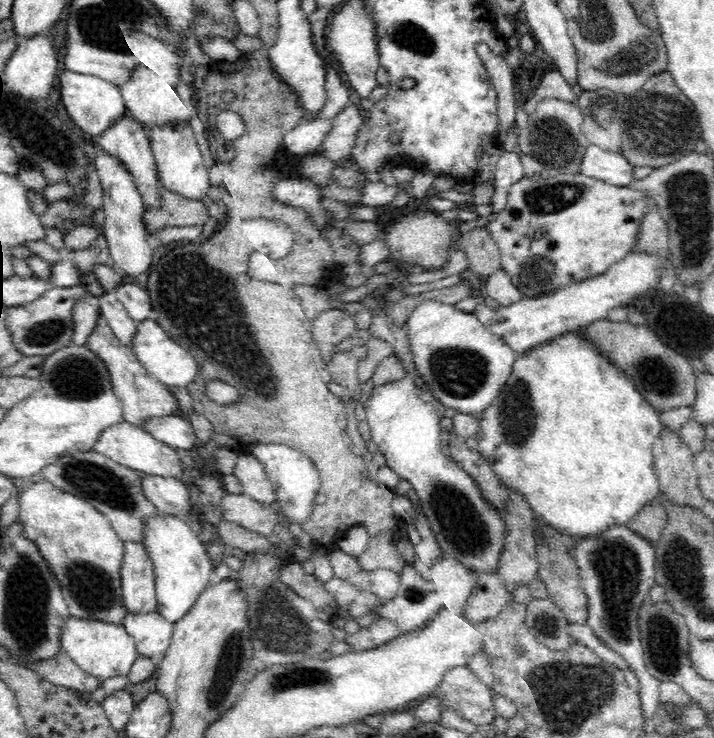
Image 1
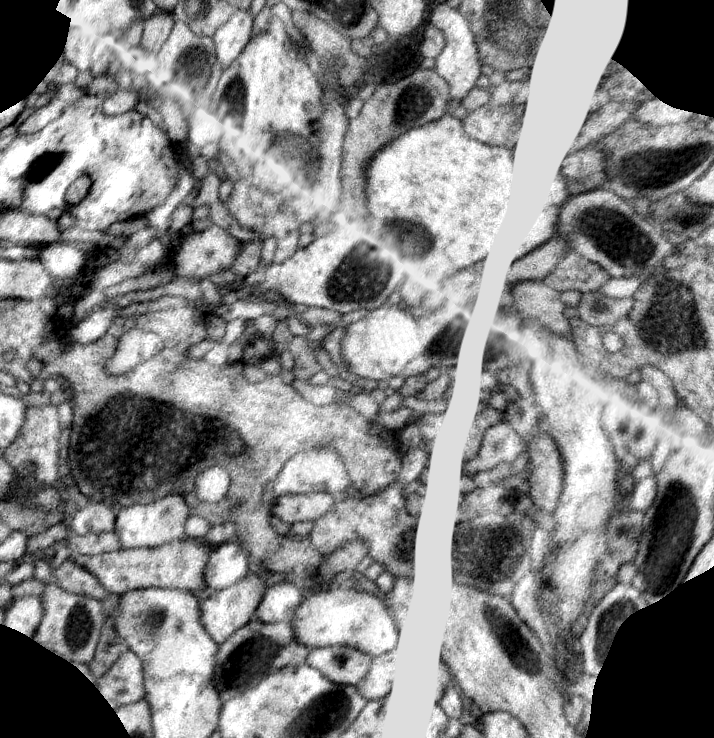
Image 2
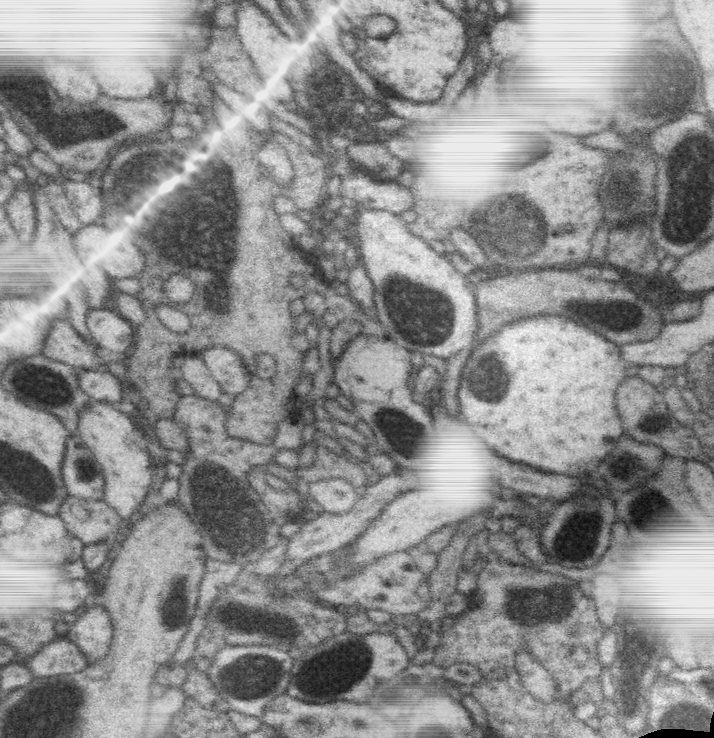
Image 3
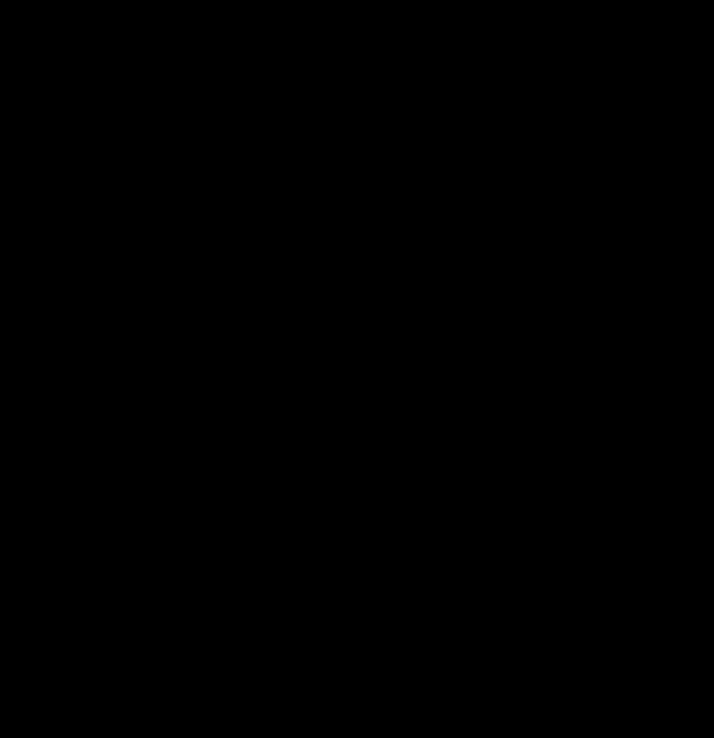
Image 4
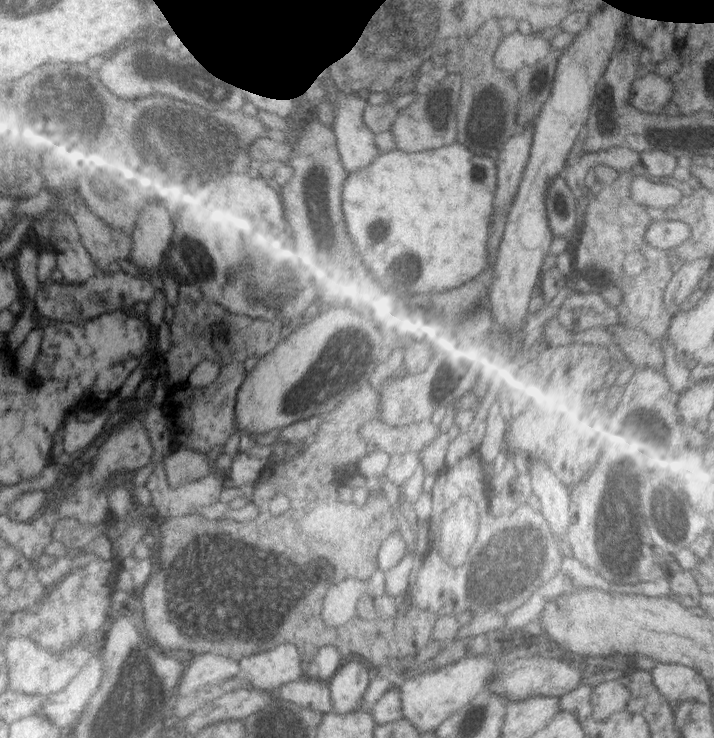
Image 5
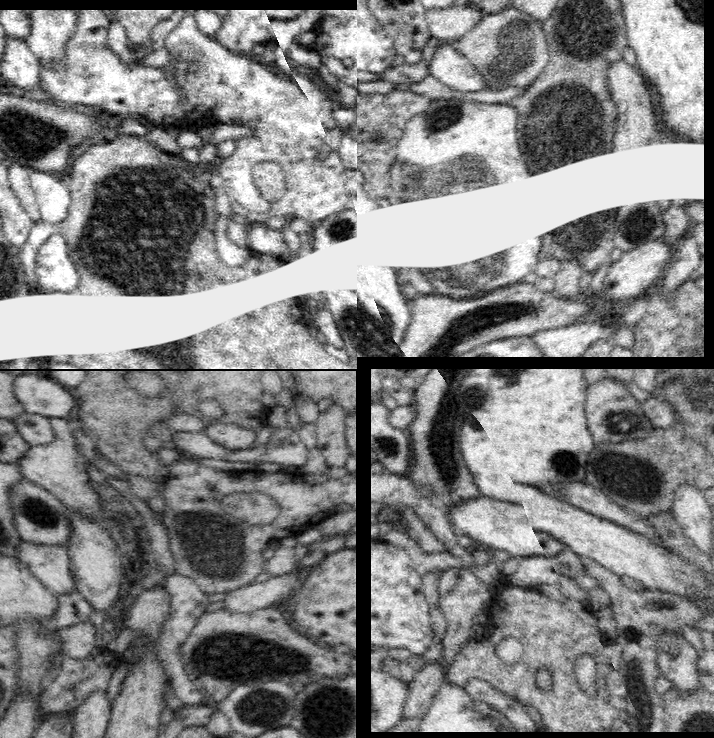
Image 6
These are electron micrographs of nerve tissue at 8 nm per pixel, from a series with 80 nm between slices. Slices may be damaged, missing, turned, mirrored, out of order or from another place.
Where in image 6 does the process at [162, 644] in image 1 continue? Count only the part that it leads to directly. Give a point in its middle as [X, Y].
[49, 565]

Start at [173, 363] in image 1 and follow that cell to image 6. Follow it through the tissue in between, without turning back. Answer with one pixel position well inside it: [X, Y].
[54, 271]

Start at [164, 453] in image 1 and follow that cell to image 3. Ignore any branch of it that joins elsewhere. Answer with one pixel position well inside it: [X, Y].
[65, 345]

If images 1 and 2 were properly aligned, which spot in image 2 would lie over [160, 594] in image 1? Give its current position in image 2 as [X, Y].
[370, 646]

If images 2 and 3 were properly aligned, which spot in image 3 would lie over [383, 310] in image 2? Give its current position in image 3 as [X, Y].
[403, 354]

